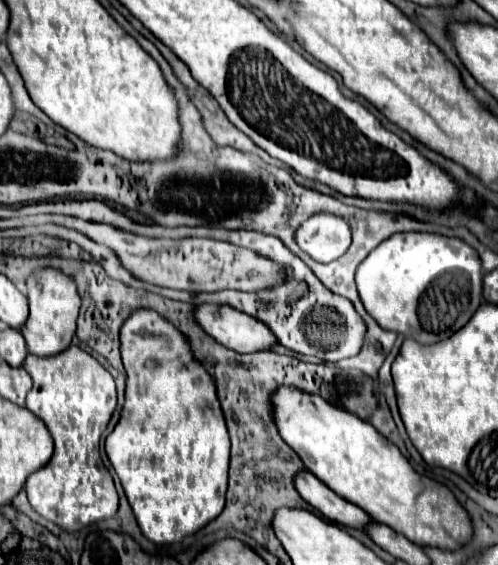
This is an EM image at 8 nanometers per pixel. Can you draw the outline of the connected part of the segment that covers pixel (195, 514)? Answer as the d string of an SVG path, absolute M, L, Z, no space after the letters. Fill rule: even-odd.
M134 311L122 325L120 339L126 367L126 403L118 425L106 439L106 455L120 477L142 535L156 545L180 543L216 519L224 509L230 455L224 415L218 407L214 381L202 365L192 359L182 333L178 333L172 323L166 323L166 319L160 319L156 311Z

